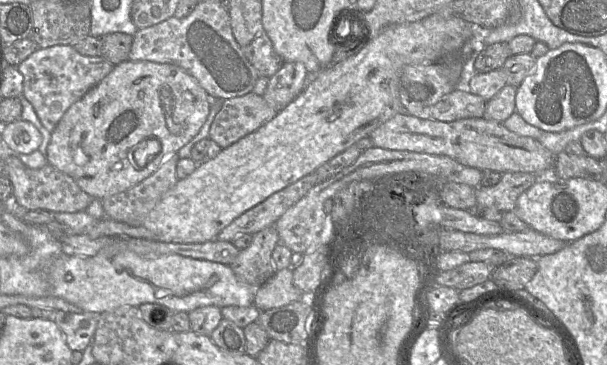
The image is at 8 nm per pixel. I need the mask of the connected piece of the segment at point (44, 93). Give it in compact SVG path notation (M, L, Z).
M71 45L38 48L17 69L23 75L23 95L32 104L40 122L53 132L72 104L101 82L115 65L102 56L85 56Z

